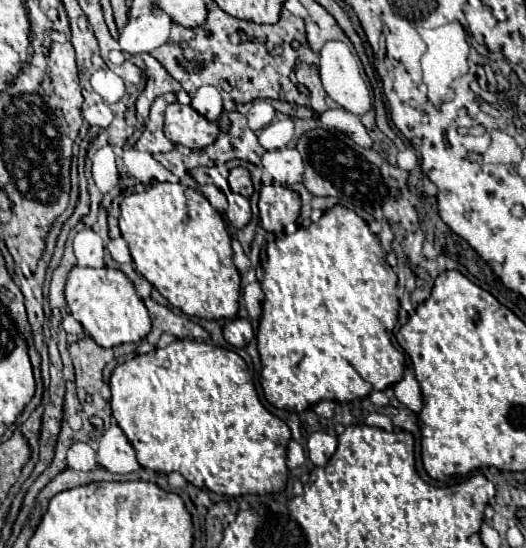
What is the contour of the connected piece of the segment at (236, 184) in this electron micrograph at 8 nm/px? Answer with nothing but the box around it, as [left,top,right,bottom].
[229,167,254,197]

